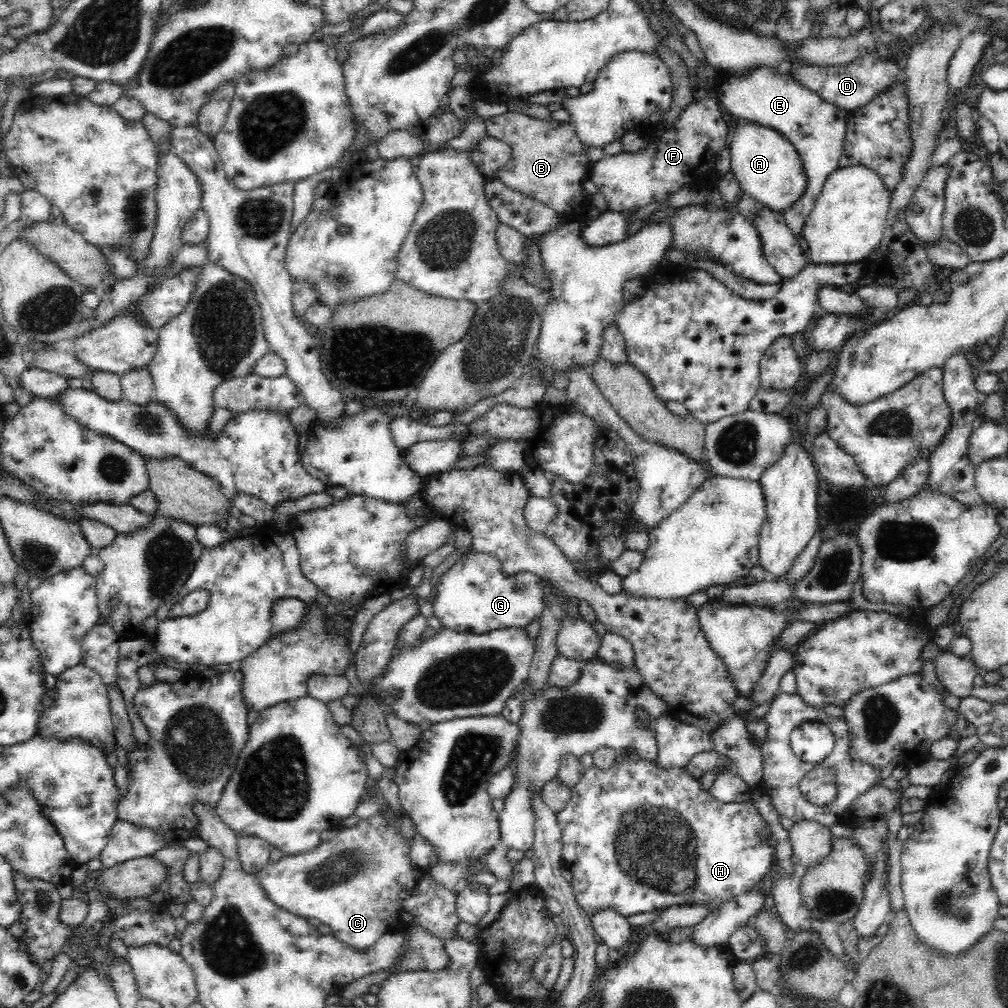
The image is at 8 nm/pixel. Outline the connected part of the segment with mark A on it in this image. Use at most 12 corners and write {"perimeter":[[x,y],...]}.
{"perimeter":[[739,121],[729,142],[742,192],[782,213],[806,190],[795,146]]}

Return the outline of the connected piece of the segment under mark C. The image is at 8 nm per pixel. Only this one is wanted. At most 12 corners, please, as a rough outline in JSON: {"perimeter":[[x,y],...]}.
{"perimeter":[[380,812],[256,870],[278,907],[353,949],[457,895],[414,868]]}

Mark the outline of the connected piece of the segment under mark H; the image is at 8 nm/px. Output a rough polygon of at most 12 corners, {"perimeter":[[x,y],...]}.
{"perimeter":[[618,756],[557,812],[589,918],[712,910],[769,872],[755,804]]}

